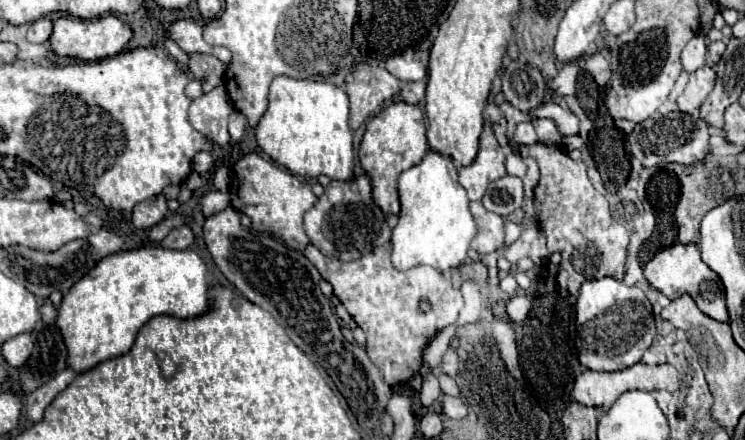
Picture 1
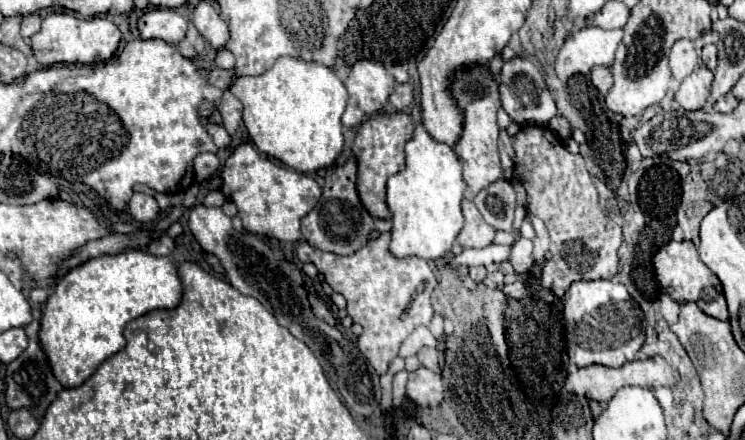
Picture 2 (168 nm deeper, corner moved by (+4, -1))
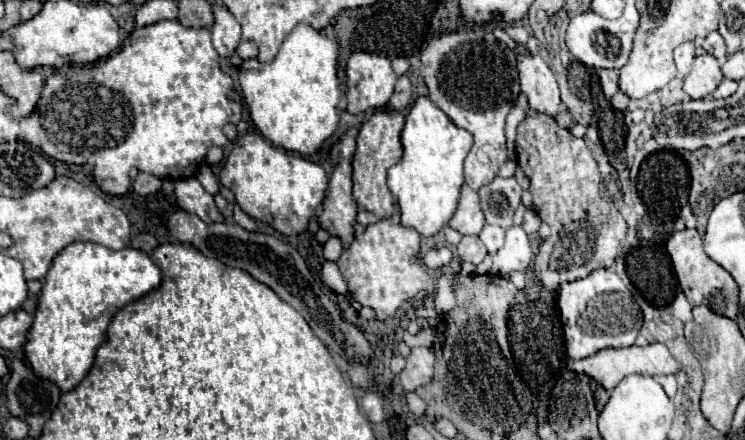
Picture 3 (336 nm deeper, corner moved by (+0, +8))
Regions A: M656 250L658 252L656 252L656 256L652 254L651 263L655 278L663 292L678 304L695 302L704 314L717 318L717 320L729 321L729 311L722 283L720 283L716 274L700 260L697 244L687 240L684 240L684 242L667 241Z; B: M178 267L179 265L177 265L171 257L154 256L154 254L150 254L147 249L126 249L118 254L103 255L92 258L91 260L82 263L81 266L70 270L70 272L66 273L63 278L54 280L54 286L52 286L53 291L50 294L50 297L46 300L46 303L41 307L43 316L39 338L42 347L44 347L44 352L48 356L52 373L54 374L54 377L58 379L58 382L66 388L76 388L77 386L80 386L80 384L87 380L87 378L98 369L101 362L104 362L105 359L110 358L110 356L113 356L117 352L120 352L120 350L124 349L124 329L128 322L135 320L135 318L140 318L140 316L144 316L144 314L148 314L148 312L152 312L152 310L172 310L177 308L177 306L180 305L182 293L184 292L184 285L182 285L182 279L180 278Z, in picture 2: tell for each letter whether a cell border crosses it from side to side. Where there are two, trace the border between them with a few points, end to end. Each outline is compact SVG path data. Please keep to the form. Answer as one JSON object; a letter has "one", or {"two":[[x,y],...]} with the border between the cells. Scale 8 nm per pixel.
{"A":"one","B":"one"}

